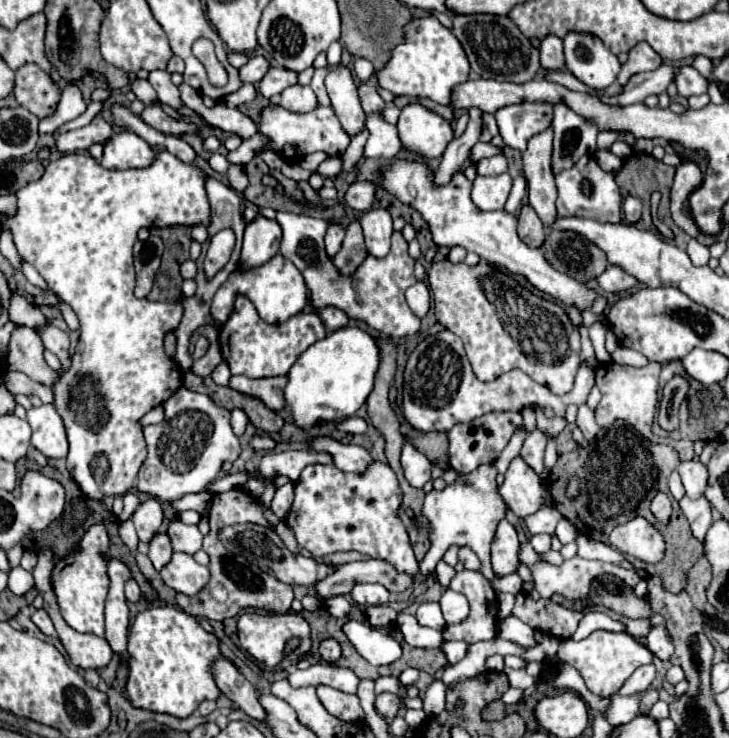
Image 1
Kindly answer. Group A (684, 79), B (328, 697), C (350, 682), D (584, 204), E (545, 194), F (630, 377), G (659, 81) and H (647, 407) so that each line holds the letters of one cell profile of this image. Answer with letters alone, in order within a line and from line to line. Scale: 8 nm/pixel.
A
B
C
D
E
F H
G

